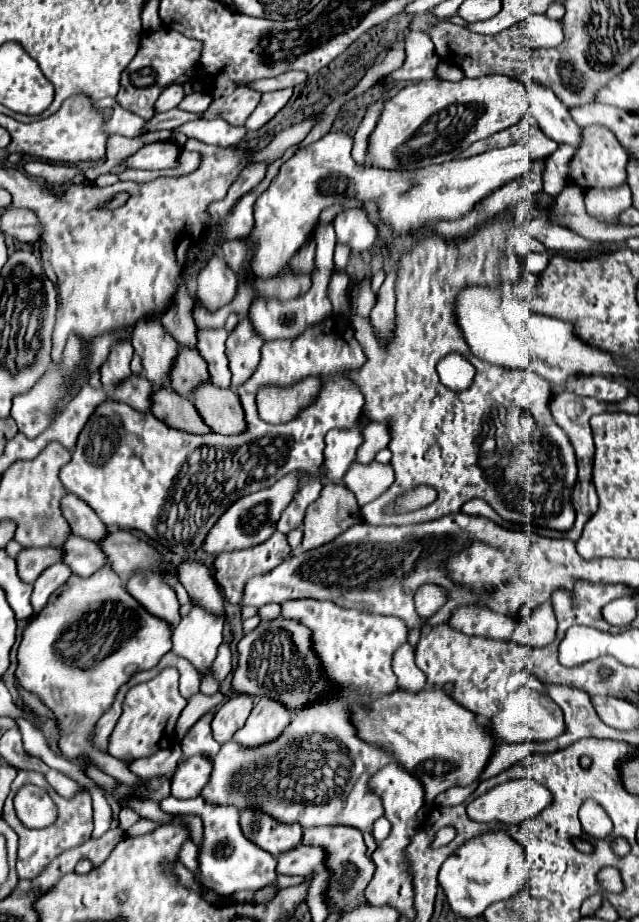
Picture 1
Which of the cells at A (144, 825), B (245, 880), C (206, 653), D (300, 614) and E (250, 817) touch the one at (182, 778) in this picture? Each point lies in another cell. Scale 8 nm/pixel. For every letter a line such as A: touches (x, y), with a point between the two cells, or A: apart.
A: apart
B: touches (184, 798)
C: apart
D: touches (210, 776)
E: apart

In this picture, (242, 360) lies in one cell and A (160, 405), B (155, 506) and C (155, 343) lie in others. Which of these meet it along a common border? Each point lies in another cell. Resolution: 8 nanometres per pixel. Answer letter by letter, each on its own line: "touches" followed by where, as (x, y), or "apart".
A: apart
B: touches (256, 366)
C: apart

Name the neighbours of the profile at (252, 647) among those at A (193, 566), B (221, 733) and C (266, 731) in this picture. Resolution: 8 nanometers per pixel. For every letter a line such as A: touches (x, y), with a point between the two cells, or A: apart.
A: apart
B: touches (248, 693)
C: touches (277, 700)

